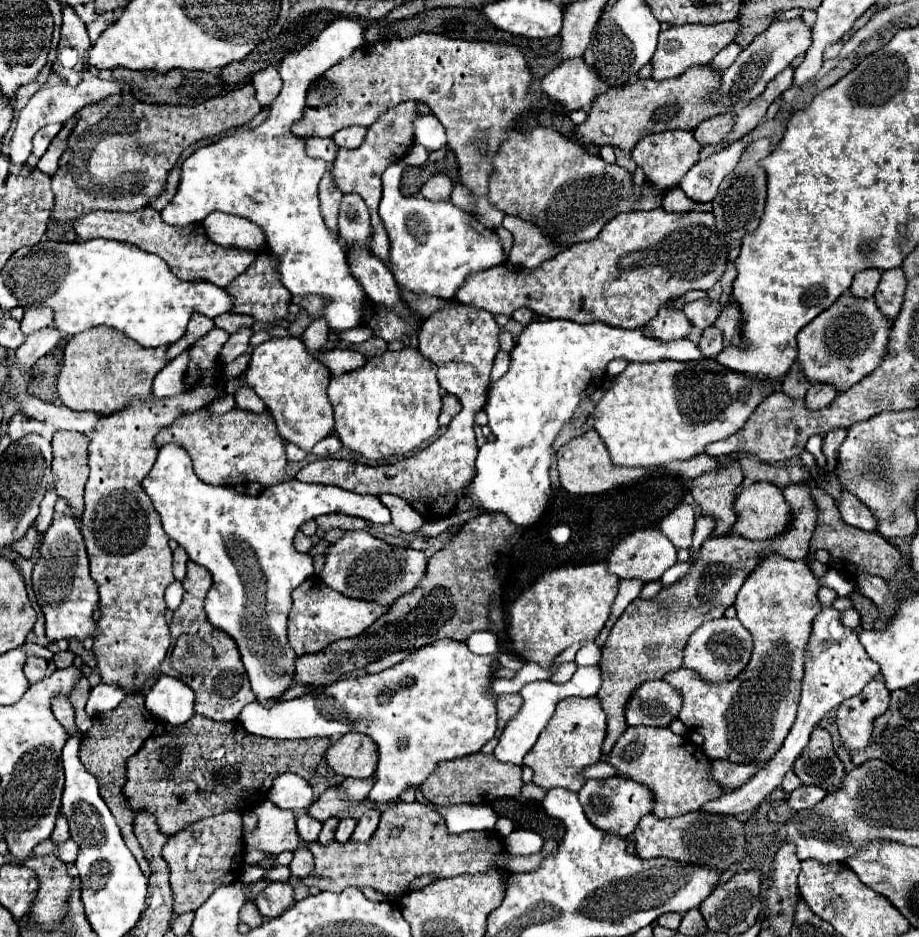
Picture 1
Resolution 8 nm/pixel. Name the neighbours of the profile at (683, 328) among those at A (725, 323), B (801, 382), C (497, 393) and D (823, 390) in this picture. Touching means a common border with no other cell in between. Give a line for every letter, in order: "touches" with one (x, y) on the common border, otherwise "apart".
A: apart
B: apart
C: touches (658, 338)
D: apart

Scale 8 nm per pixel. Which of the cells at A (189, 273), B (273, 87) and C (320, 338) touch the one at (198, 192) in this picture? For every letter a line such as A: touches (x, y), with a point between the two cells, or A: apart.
A: touches (176, 225)
B: touches (281, 85)
C: touches (327, 324)

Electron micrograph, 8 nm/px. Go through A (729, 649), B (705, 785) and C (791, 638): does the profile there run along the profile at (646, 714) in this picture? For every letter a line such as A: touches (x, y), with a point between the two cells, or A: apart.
A: apart
B: touches (647, 725)
C: touches (677, 692)

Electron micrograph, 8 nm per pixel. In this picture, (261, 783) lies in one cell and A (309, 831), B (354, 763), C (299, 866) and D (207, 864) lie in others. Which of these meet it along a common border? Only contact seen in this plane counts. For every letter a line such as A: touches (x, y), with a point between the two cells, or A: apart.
A: apart
B: touches (327, 749)
C: apart
D: touches (205, 817)

